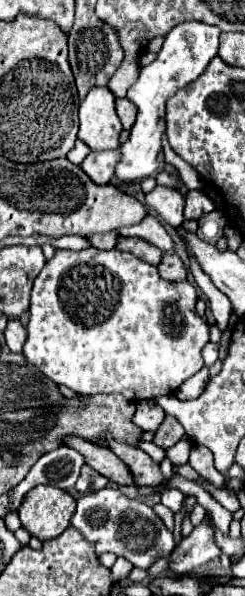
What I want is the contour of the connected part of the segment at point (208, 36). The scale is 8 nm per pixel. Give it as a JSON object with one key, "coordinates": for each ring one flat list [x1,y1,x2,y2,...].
{"coordinates":[[187,21,179,27,173,27,163,41,161,51,157,53,157,59,141,69,141,75,137,83,129,89,127,99,137,107,137,121,131,129,129,141,121,145,121,163,117,165,115,175,121,181,143,181,145,177,151,177,159,163,157,157,163,151,163,135,165,135,165,103,175,91,187,87,191,81,195,81,209,61,217,55,219,47,219,29,207,23,199,21]]}

